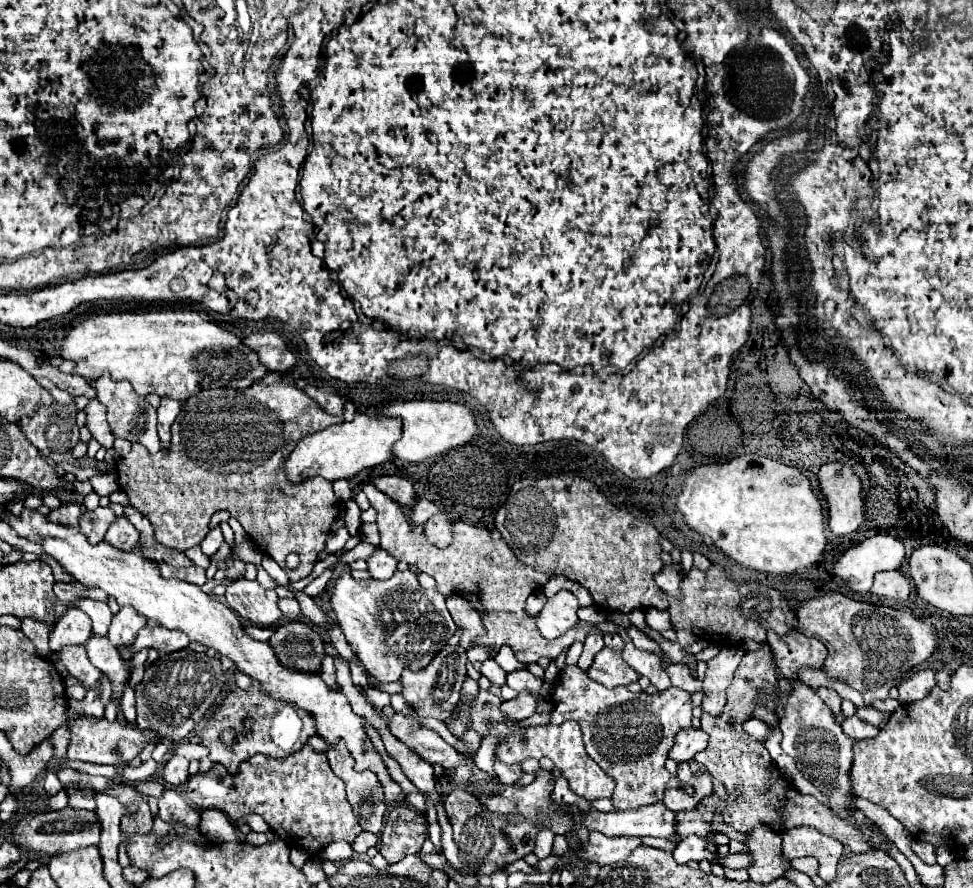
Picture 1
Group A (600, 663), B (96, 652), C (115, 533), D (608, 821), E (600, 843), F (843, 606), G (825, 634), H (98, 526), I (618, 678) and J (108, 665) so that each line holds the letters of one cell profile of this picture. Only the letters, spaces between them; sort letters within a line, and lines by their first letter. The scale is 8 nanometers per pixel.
A I
B J
C
D
E
F G
H

